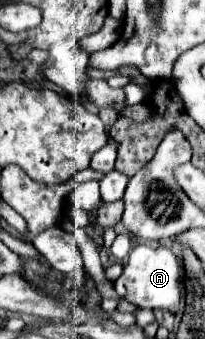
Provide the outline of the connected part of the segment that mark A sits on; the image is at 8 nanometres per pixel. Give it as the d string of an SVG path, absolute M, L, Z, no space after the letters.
M139 242L129 252L129 260L123 268L123 274L115 280L115 288L121 296L125 296L127 302L136 304L138 307L165 309L175 312L181 300L181 262L179 258L165 246L151 248L149 244Z

